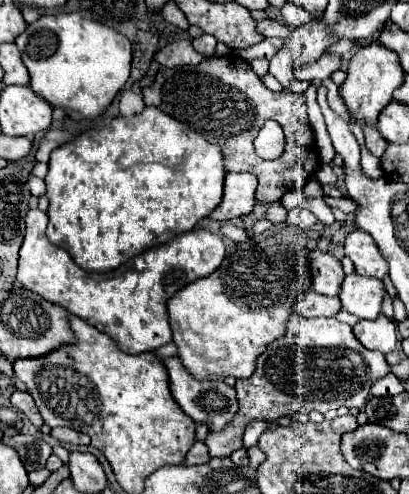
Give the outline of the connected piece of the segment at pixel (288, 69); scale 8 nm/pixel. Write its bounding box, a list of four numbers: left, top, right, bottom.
[269,47,295,91]

